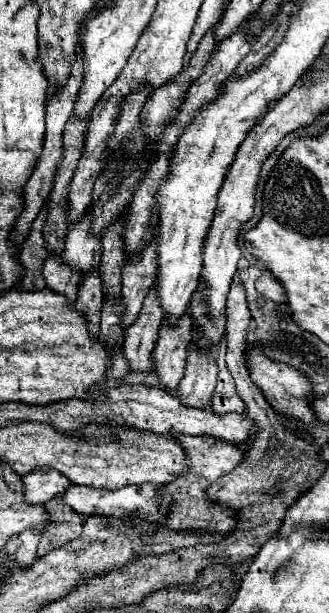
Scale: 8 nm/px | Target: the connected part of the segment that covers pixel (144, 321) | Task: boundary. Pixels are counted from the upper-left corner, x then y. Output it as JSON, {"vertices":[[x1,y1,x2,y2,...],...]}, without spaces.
{"vertices":[[149,291,139,319,135,321,135,325,131,325,131,329,127,329,123,343,123,355,129,363,131,373,147,373,153,369,151,351,157,343,161,317,163,313,159,313,159,301,155,301,155,293]]}

